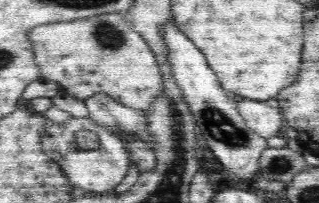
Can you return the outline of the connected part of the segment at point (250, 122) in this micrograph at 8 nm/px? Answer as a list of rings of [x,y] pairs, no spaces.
[[[243,99],[236,103],[236,108],[245,120],[251,132],[261,137],[275,137],[279,131],[284,131],[283,115],[278,108],[269,106],[266,101]]]

